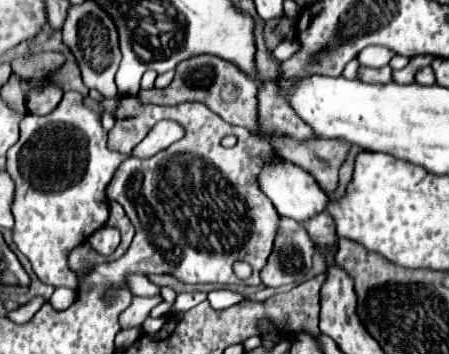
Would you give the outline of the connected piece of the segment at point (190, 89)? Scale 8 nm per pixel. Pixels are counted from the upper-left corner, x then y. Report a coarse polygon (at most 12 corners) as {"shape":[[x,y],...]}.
{"shape":[[195,56],[151,104],[203,102],[261,136],[257,84],[235,64]]}

